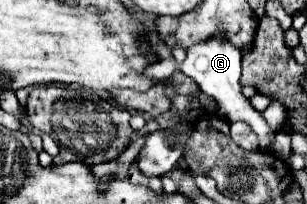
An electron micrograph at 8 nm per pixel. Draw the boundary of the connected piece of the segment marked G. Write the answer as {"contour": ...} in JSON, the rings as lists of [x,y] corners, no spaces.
{"contour":[[[211,36],[205,42],[201,42],[201,44],[193,44],[187,50],[187,58],[183,62],[178,63],[173,57],[163,59],[145,68],[143,74],[156,80],[166,80],[176,70],[180,70],[183,74],[187,74],[189,78],[193,78],[199,84],[201,92],[205,92],[207,96],[213,96],[219,102],[219,110],[217,110],[219,116],[227,118],[229,122],[245,120],[257,132],[259,148],[261,150],[271,150],[275,134],[267,126],[263,116],[255,108],[251,108],[249,100],[241,94],[241,84],[239,84],[239,76],[241,76],[241,50],[235,48],[225,36]]]}

